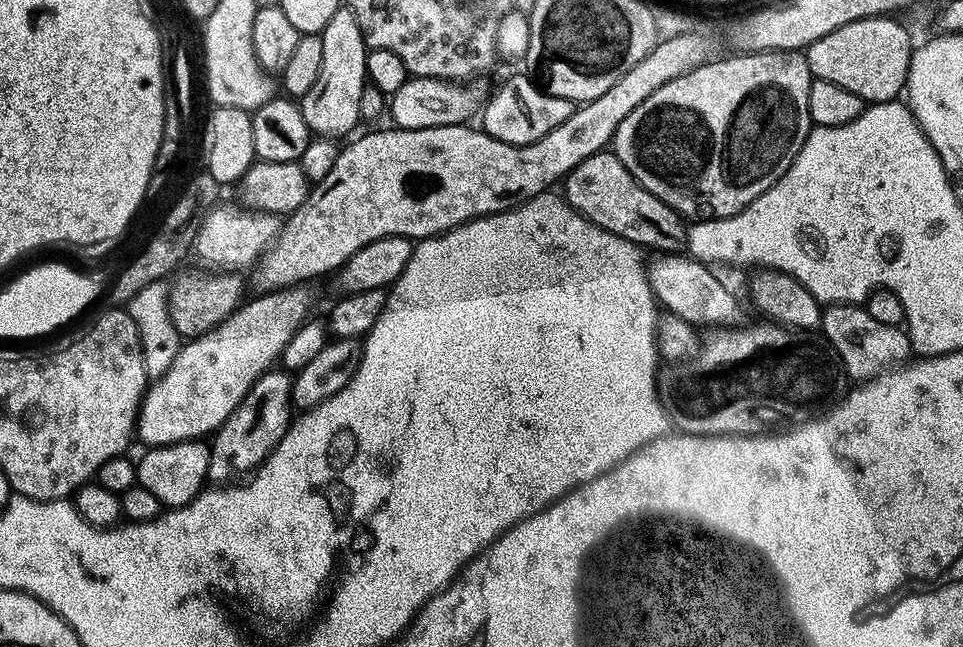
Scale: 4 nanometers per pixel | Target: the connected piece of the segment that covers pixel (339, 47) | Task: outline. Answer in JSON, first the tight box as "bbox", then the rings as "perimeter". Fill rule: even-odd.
{"bbox":[299,6,368,138],"perimeter":[[[341,6],[326,22],[324,31],[319,33],[322,40],[322,62],[317,80],[299,101],[302,114],[306,118],[309,133],[320,138],[339,138],[351,130],[360,120],[360,94],[358,86],[365,83],[368,71],[368,52],[364,35],[358,26],[358,18],[347,6]]]}

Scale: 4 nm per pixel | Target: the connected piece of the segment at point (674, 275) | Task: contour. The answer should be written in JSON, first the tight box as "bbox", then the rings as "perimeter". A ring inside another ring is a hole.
{"bbox":[646,250,740,329],"perimeter":[[[672,250],[656,254],[646,264],[648,284],[657,298],[659,307],[665,312],[673,312],[693,326],[712,324],[713,329],[726,328],[737,323],[740,304],[736,296],[712,273],[713,269],[703,260],[696,260],[687,254],[675,256]]]}

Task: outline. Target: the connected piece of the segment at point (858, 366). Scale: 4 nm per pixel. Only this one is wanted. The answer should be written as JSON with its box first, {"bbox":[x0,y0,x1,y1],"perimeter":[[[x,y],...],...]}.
{"bbox":[819,304,913,382],"perimeter":[[[859,304],[827,305],[823,309],[819,327],[823,339],[832,345],[836,357],[844,364],[845,373],[851,379],[853,376],[856,382],[871,380],[881,372],[903,365],[913,355],[912,340],[903,327],[883,325]]]}

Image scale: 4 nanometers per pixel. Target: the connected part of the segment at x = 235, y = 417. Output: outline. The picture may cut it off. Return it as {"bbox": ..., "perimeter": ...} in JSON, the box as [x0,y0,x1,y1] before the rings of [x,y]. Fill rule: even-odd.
{"bbox":[207,370,294,486],"perimeter":[[[269,370],[264,373],[263,376],[260,376],[257,378],[257,380],[254,382],[254,386],[250,386],[250,390],[244,397],[242,398],[242,402],[236,409],[234,410],[234,414],[230,414],[230,418],[226,418],[226,422],[221,426],[217,432],[211,437],[210,440],[210,464],[209,464],[209,470],[207,474],[207,479],[211,481],[213,485],[220,486],[223,485],[225,482],[232,482],[235,481],[237,478],[235,476],[240,476],[245,472],[245,474],[251,473],[253,470],[260,467],[261,464],[264,463],[264,459],[268,457],[268,455],[273,452],[274,449],[278,446],[278,442],[282,442],[282,438],[286,434],[286,430],[288,429],[288,425],[292,423],[294,419],[294,407],[292,404],[292,396],[291,396],[291,388],[292,388],[292,382],[293,377],[289,375],[287,371],[279,370],[280,372],[276,372],[277,370]]]}

